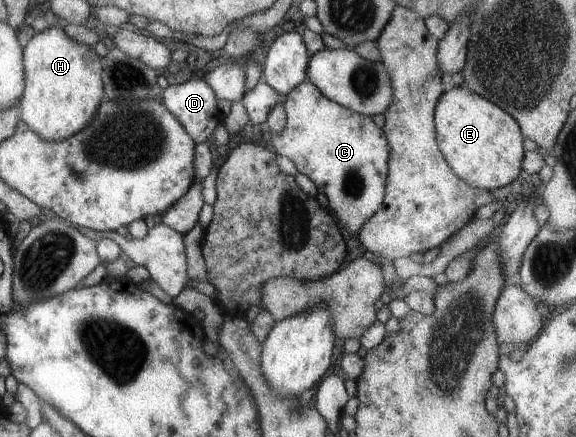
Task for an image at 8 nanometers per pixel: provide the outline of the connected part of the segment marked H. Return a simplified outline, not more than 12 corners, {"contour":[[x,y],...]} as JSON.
{"contour":[[60,26],[24,48],[20,120],[44,141],[84,129],[105,62]]}

